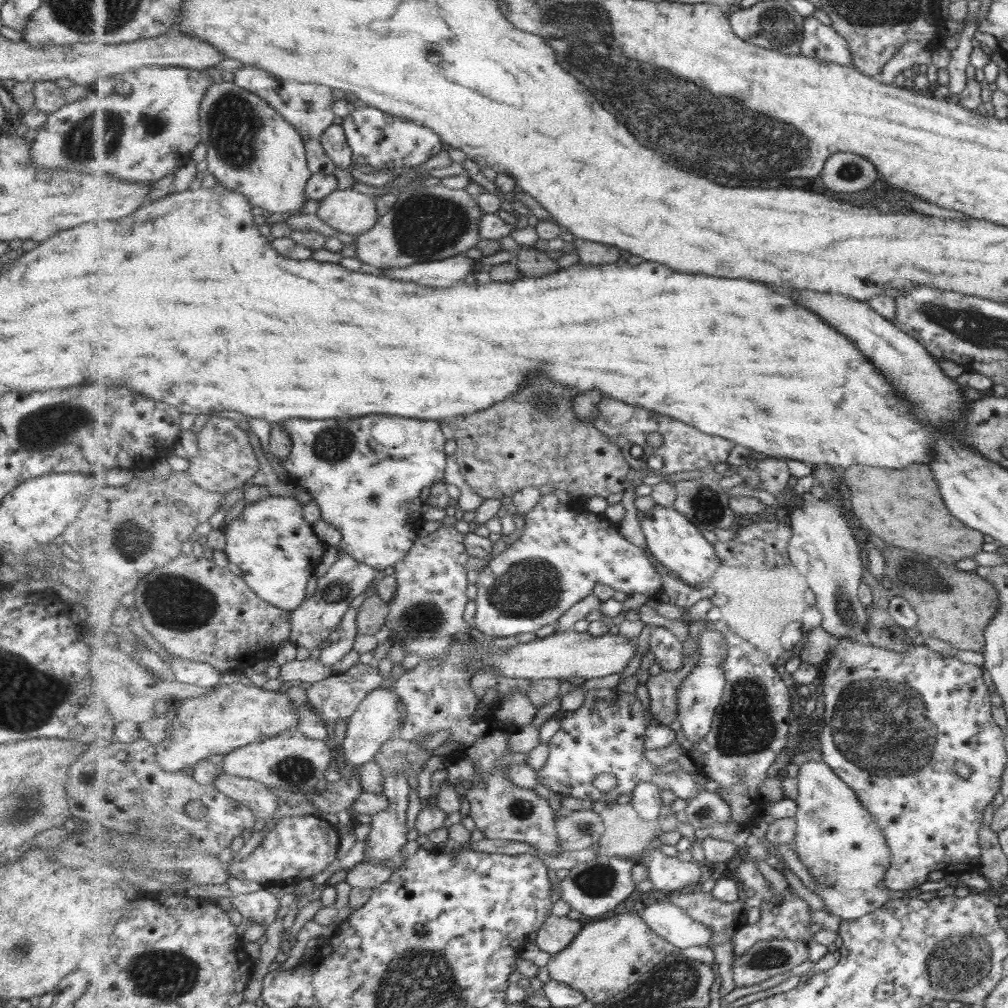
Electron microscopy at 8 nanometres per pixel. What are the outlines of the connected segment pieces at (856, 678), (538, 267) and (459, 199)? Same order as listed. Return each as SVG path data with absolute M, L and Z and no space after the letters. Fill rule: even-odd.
M837 638L837 643L830 650L829 658L822 667L823 694L825 711L823 714L824 726L820 733L822 760L825 761L852 789L857 793L861 802L870 810L870 813L881 825L885 842L893 862L889 861L889 870L885 871L885 888L889 890L909 890L918 888L927 881L927 874L933 870L940 870L943 874L964 873L977 871L979 866L980 846L977 829L981 824L981 812L993 800L999 790L1001 772L1006 766L1006 751L1004 750L1003 728L991 719L990 693L981 679L981 668L966 664L955 657L945 658L939 653L928 649L924 644L913 642L903 652L885 650L871 643L864 644L854 638ZM956 762L962 762L972 768L969 778L959 778L953 770Z
M529 245L521 246L515 261L521 271L521 276L525 277L545 277L562 268L557 260L553 260L551 256L547 256L535 247L529 247Z
M441 182L434 186L417 187L398 195L398 201L377 224L365 234L355 237L358 260L371 266L388 269L408 267L422 262L437 262L463 254L480 241L480 220L484 212L467 190L447 188Z

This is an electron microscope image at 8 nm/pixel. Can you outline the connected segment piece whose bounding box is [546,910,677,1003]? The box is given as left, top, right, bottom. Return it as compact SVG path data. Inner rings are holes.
M623 910L610 919L585 922L581 932L565 950L551 955L546 968L550 979L581 991L590 1003L603 1003L609 998L616 998L637 983L643 973L649 972L676 951L673 943L657 934L644 921L640 910L631 913Z

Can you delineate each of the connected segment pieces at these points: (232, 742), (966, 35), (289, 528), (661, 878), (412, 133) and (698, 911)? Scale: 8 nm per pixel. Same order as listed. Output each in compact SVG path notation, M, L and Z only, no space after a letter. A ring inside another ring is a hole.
M240 682L216 685L212 692L179 703L170 737L156 745L157 764L168 772L194 768L200 760L227 755L237 748L273 738L286 730L299 729L300 725L297 706L287 692L264 690Z
M971 19L964 25L956 47L950 51L950 58L946 67L949 73L949 82L946 85L949 95L954 94L956 96L959 94L963 90L967 80L965 77L965 68L969 64L969 56L973 48L970 40L972 37L978 36L973 21Z
M268 496L252 504L247 503L243 512L223 529L226 537L224 553L228 561L242 571L242 577L262 599L289 612L297 610L305 601L307 582L314 575L327 544L313 531L303 518L303 507L295 498L289 496Z
M659 845L653 846L649 850L646 850L644 856L640 859L639 863L645 864L650 872L648 878L657 890L661 892L672 894L676 890L683 890L687 886L695 886L699 884L701 880L701 864L692 861L681 861L677 857L667 856L659 849Z
M360 105L342 119L341 126L352 148L354 162L358 165L369 164L377 171L419 166L443 150L444 142L431 128L369 106Z
M690 892L676 896L671 900L675 906L681 907L697 922L712 928L712 939L708 944L713 946L732 940L737 931L747 924L749 906L740 899L737 902L725 902L715 898L711 892Z

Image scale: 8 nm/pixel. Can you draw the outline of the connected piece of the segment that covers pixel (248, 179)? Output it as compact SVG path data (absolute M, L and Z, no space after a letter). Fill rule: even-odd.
M223 81L210 86L200 107L202 143L207 148L205 160L208 162L208 172L214 175L217 184L223 185L227 190L247 194L253 207L259 206L278 215L285 212L299 214L309 199L306 188L312 170L308 167L304 138L292 123L259 94L237 86L234 81Z

